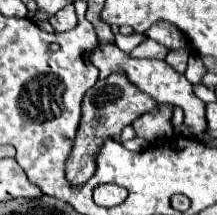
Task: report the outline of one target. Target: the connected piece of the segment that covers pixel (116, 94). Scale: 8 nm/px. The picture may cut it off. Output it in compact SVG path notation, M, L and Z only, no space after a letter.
M112 73L106 79L96 81L96 85L90 87L90 91L84 95L84 101L82 101L82 123L80 123L78 139L76 139L76 145L72 149L72 155L66 167L68 179L92 177L94 175L94 153L100 147L100 143L108 137L116 139L122 127L130 125L136 117L140 117L142 113L148 113L150 109L154 109L152 97L148 97L146 93L140 93L136 85L128 83L128 77L124 77L124 73Z

